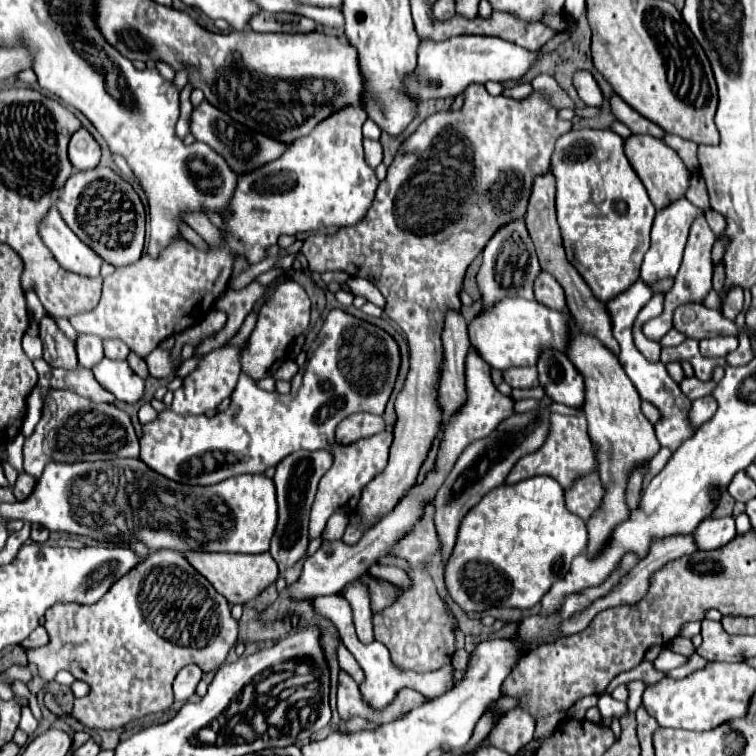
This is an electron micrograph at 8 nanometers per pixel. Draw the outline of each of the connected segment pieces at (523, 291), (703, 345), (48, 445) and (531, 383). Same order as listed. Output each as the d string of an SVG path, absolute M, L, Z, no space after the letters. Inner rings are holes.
M511 222L505 228L501 228L493 240L489 240L489 244L483 250L483 266L477 274L477 282L479 282L479 290L483 294L483 306L493 304L505 296L521 296L527 300L533 300L533 282L537 278L537 274L541 272L537 254L535 254L535 246L527 234L525 222Z
M719 336L719 338L707 338L699 342L699 350L705 357L726 357L731 350L737 348L735 336Z
M49 390L43 406L43 416L35 426L35 432L25 438L23 446L23 462L25 472L31 476L39 476L43 466L51 460L55 462L83 462L83 460L113 460L113 458L137 458L139 456L139 440L135 428L131 424L131 416L125 410L119 410L115 404L95 404L77 396L71 390Z
M535 366L507 368L503 370L503 382L507 382L511 388L535 388L539 386L537 368Z

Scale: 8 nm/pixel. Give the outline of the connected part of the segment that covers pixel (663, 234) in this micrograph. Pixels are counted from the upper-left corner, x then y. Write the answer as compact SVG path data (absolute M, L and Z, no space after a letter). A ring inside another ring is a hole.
M679 198L673 204L667 204L665 208L657 210L653 230L651 230L651 248L647 250L643 264L641 264L641 278L645 282L673 278L677 274L677 270L681 266L681 258L683 258L683 248L685 248L685 242L689 236L689 228L699 214L701 214L701 210L697 206L693 206L687 198Z

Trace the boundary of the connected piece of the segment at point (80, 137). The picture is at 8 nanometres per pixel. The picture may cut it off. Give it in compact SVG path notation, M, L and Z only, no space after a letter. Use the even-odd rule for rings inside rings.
M79 128L71 136L67 152L69 152L69 162L73 164L75 170L91 170L99 164L99 158L101 158L99 144L85 128Z

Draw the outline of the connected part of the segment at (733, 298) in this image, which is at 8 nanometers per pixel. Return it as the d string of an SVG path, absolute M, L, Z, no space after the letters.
M733 288L733 292L729 292L729 296L725 300L723 314L729 320L735 320L735 316L741 312L741 306L743 306L743 292L741 292L741 288Z

